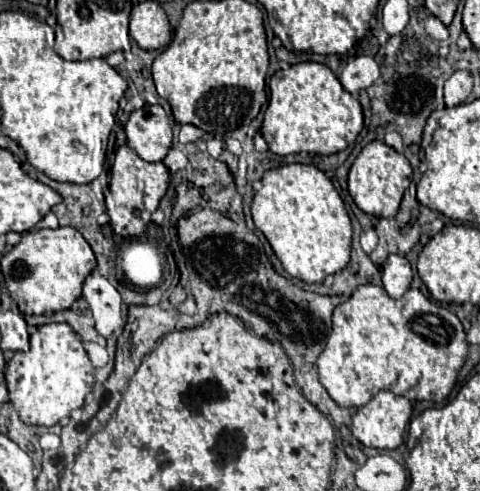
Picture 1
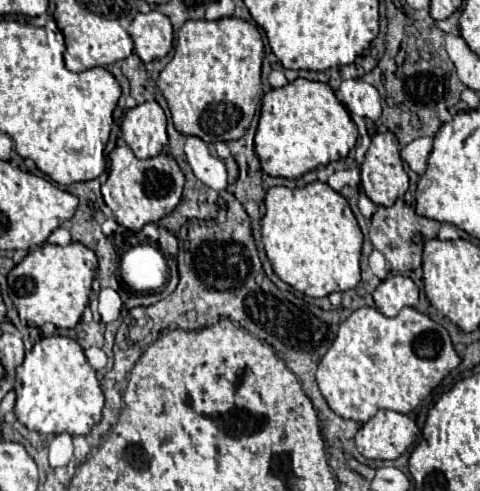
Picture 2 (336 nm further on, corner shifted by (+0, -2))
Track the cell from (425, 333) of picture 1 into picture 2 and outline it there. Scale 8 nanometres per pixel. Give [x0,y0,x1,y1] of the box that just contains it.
[316,307,460,423]

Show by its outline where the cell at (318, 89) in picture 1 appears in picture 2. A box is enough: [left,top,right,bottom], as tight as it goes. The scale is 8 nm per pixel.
[254,77,358,179]

